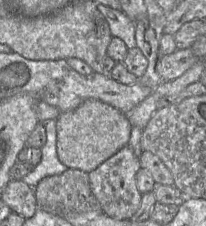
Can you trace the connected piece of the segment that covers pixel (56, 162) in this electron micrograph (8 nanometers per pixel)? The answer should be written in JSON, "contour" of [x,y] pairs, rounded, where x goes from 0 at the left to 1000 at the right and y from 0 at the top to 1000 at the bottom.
{"contour":[[[272,527],[233,531],[214,544],[223,575],[223,628],[199,650],[199,712],[165,735],[160,752],[102,796],[170,832],[199,792],[223,779],[286,774],[330,743],[282,699],[277,686],[277,580]]]}

